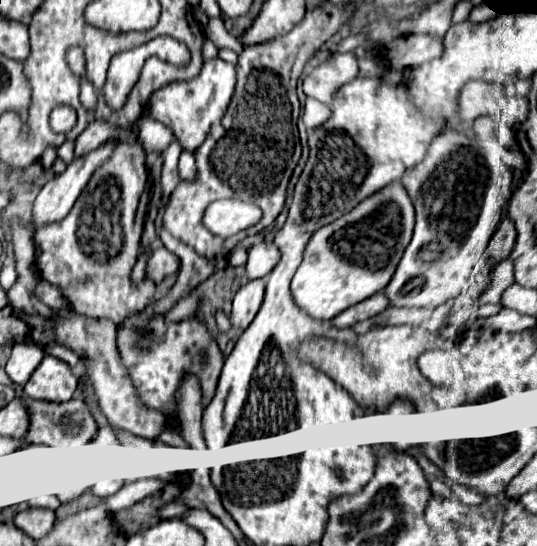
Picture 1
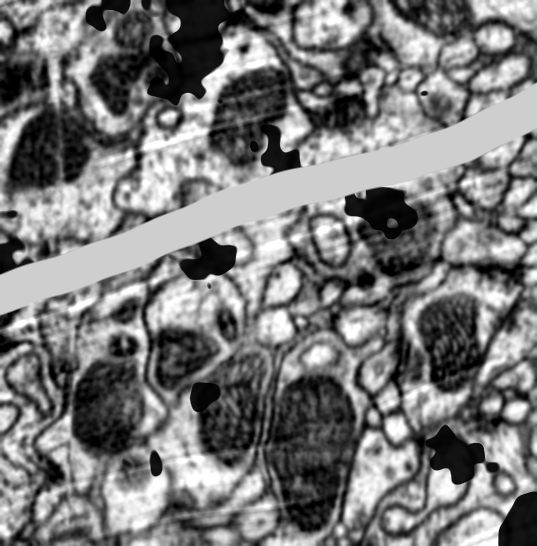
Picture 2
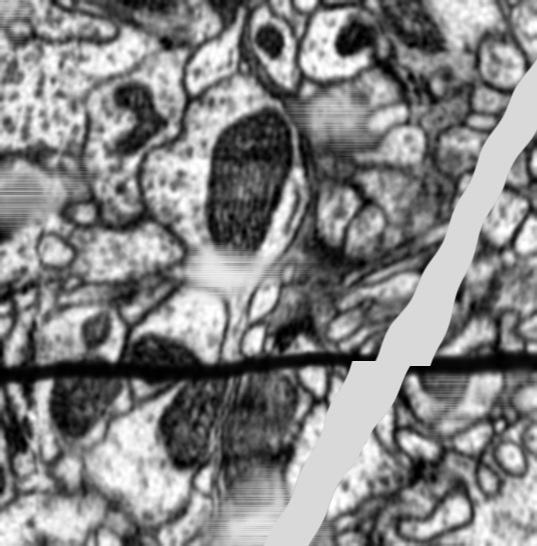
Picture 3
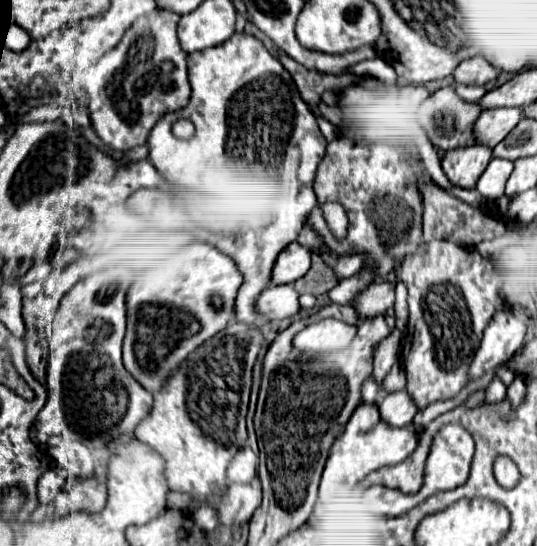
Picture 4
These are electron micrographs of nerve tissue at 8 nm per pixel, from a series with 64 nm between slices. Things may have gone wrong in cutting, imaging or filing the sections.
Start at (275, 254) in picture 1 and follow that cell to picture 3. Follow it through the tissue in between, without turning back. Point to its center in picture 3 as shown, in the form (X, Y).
(253, 343)

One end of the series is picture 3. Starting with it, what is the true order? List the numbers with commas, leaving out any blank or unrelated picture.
3, 1, 4, 2

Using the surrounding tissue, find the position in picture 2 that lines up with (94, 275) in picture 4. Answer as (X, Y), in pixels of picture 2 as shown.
(112, 297)

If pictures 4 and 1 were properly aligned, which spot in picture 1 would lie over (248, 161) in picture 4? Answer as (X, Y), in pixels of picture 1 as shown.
(277, 410)

